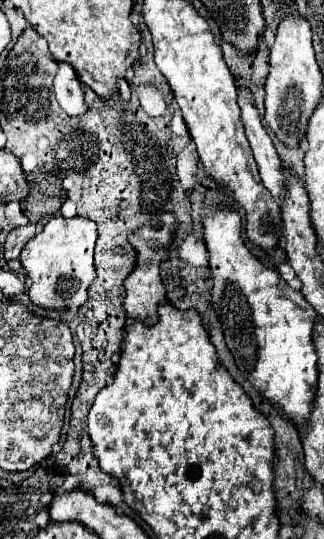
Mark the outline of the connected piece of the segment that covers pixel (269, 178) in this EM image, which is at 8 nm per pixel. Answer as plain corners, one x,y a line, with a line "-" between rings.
239,88
239,108
243,112
243,124
245,132
253,150
253,158
259,166
259,176
263,186
275,196
283,198
285,194
285,176
283,176
283,164
275,152
275,146
265,132
259,112
253,104
253,94
245,88

